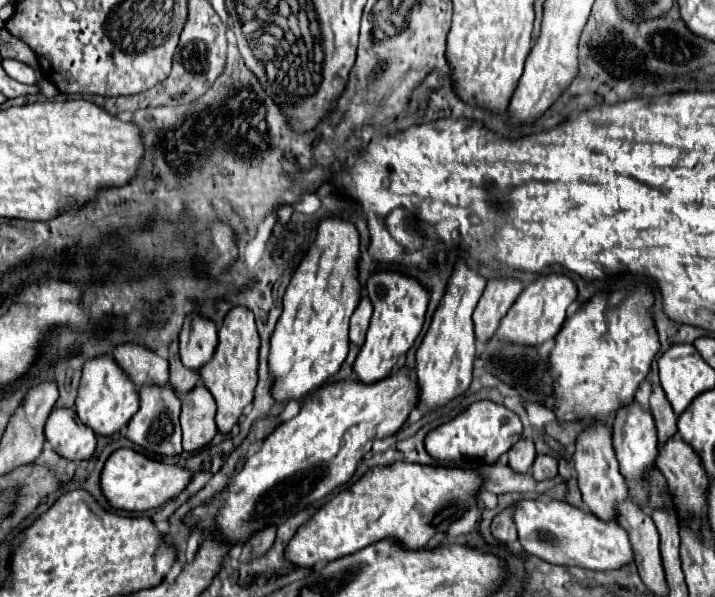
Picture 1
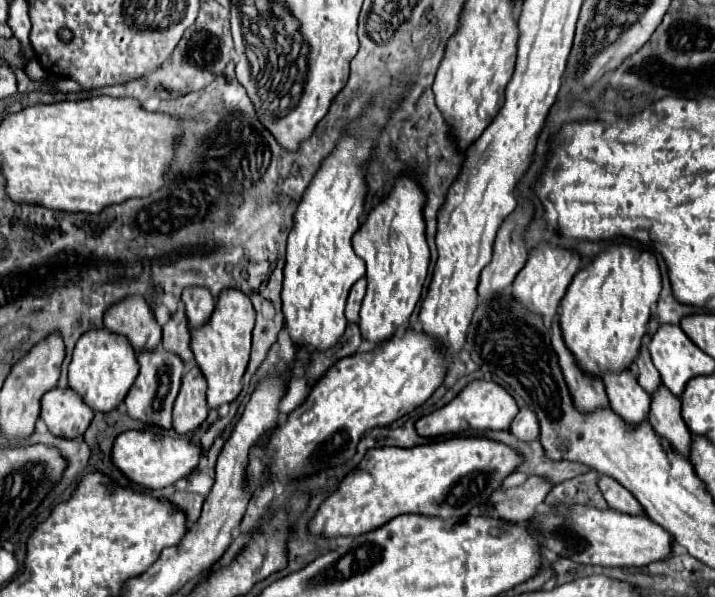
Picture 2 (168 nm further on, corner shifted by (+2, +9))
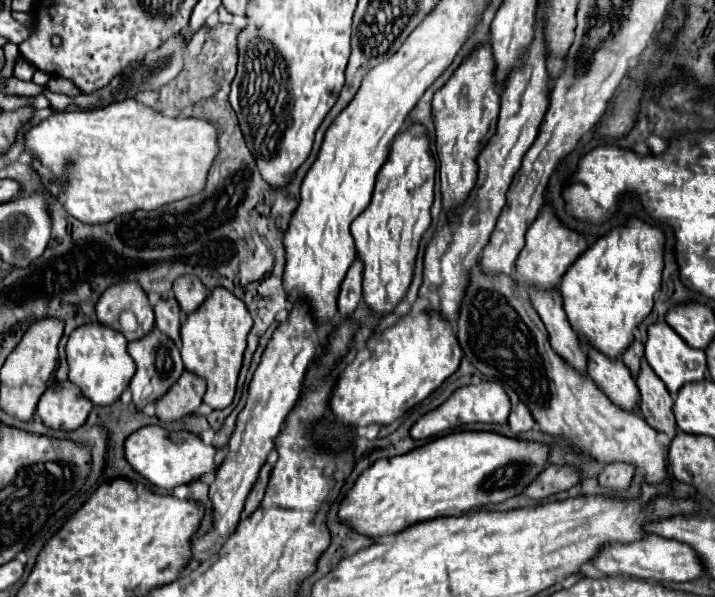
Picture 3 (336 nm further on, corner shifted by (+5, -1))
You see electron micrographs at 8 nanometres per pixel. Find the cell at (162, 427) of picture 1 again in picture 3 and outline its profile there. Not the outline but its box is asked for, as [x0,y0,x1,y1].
[128,328,184,410]

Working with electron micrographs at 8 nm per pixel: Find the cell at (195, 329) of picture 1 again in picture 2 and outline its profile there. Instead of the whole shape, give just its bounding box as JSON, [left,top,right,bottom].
[181,286,215,328]

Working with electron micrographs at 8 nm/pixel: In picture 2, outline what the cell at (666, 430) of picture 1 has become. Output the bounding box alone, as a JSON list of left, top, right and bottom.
[635,348,661,394]

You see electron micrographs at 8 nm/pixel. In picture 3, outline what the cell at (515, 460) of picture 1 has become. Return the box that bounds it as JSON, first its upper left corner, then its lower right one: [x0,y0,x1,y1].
[508,402,534,434]

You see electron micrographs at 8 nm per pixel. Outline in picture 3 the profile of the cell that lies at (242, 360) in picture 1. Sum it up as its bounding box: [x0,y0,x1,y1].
[182,288,252,410]

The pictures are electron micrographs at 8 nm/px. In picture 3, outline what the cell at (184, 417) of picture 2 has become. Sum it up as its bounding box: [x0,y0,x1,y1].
[156,370,204,422]

